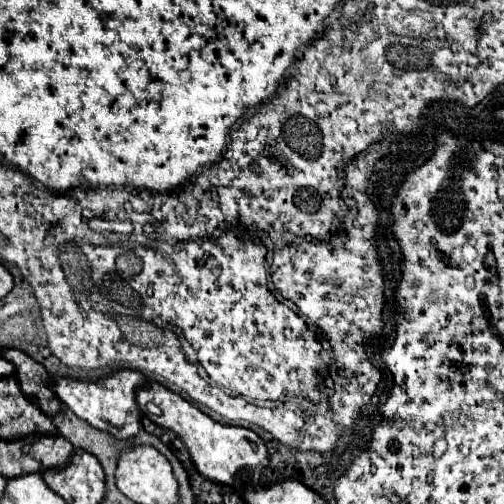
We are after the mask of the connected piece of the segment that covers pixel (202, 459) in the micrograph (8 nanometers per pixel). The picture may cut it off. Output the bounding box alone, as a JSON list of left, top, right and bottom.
[135,381,269,487]

